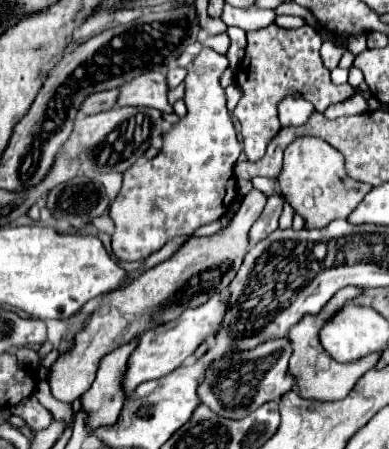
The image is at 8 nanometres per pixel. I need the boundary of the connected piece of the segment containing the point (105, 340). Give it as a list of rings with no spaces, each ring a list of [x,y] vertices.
[[[253,188],[243,198],[233,222],[225,230],[213,236],[187,240],[169,260],[143,272],[127,286],[113,290],[91,314],[87,326],[75,336],[75,348],[67,354],[61,354],[59,360],[53,364],[49,378],[51,394],[61,402],[71,404],[75,398],[79,398],[83,392],[89,390],[99,360],[105,354],[109,354],[121,344],[127,344],[133,336],[143,334],[153,326],[179,318],[183,310],[207,302],[215,292],[227,290],[227,286],[231,284],[243,262],[243,256],[249,250],[247,232],[253,226],[253,222],[261,216],[265,202],[267,202],[267,194]]]

